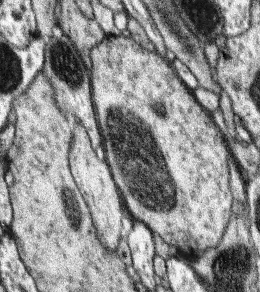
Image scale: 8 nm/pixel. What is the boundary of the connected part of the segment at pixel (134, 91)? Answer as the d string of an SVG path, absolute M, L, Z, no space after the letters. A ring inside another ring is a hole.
M106 35L97 46L90 50L90 57L92 60L93 101L97 106L97 116L101 116L101 132L105 132L105 158L112 168L113 176L116 176L119 189L124 193L125 204L128 205L132 218L141 220L153 232L153 235L159 234L167 244L176 246L179 255L187 260L196 259L209 248L215 248L227 230L233 196L231 196L231 190L229 190L230 150L227 150L227 144L221 136L221 130L218 126L215 126L215 120L211 118L210 112L203 110L197 104L197 100L187 90L187 85L183 84L183 81L177 76L176 71L169 64L169 60L165 60L156 51L149 51L141 47L131 37Z

